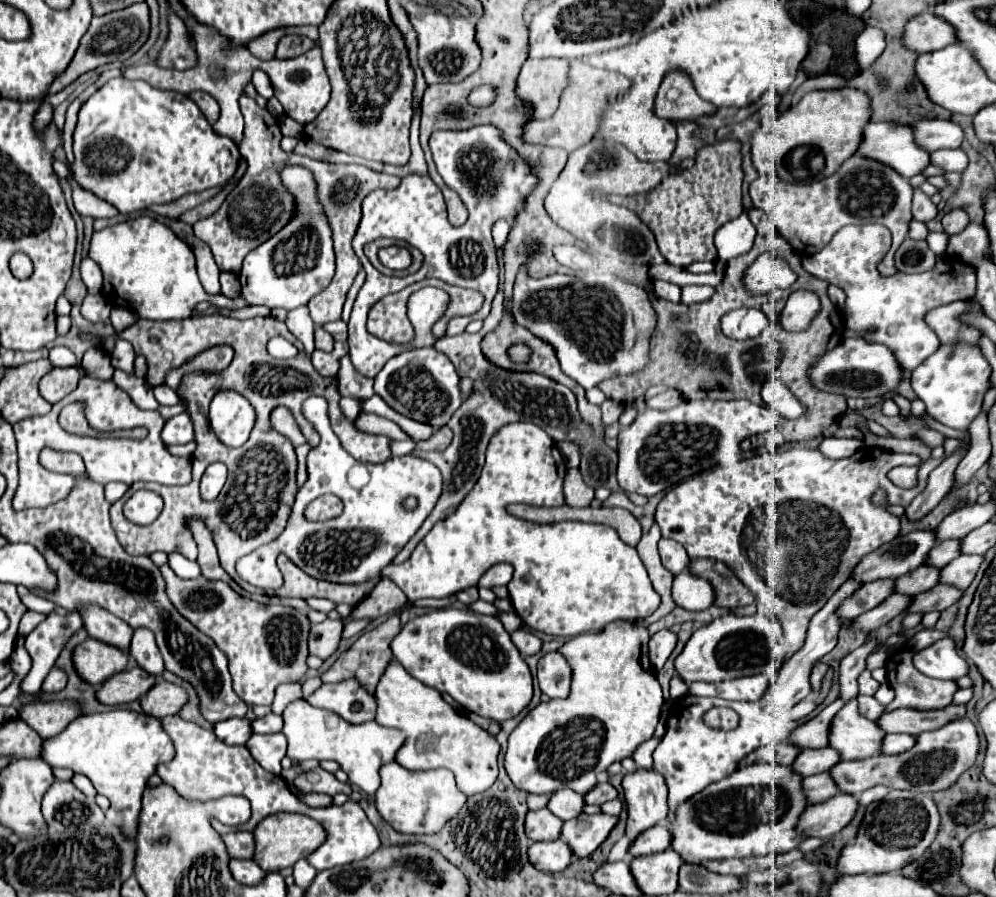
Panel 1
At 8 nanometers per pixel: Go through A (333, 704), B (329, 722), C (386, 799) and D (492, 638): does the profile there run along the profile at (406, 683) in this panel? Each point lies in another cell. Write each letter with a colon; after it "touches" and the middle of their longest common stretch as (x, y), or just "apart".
A: touches (376, 705)
B: touches (394, 729)
C: touches (433, 769)
D: touches (415, 678)

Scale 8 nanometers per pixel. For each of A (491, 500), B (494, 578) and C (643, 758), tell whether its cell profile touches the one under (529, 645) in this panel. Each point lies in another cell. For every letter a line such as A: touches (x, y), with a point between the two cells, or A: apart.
A: touches (528, 628)
B: apart
C: apart

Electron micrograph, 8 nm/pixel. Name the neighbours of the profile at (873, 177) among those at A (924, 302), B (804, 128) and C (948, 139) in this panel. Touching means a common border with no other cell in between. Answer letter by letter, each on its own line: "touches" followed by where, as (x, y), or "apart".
A: touches (861, 225)
B: touches (840, 166)
C: apart

